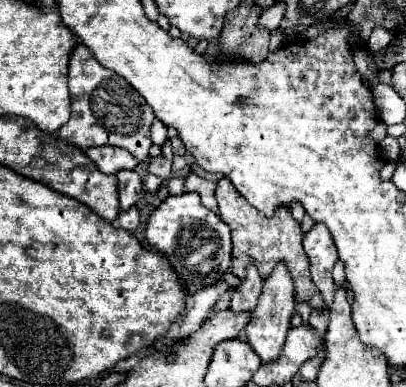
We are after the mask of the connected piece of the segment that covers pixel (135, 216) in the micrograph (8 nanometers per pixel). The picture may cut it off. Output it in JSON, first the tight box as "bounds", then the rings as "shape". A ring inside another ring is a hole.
{"bounds":[113,207,141,231],"shape":[[[131,207],[129,211],[121,211],[119,217],[113,221],[113,227],[121,227],[121,229],[127,229],[127,231],[135,231],[141,223],[141,217],[139,217],[139,209],[137,207]]]}

